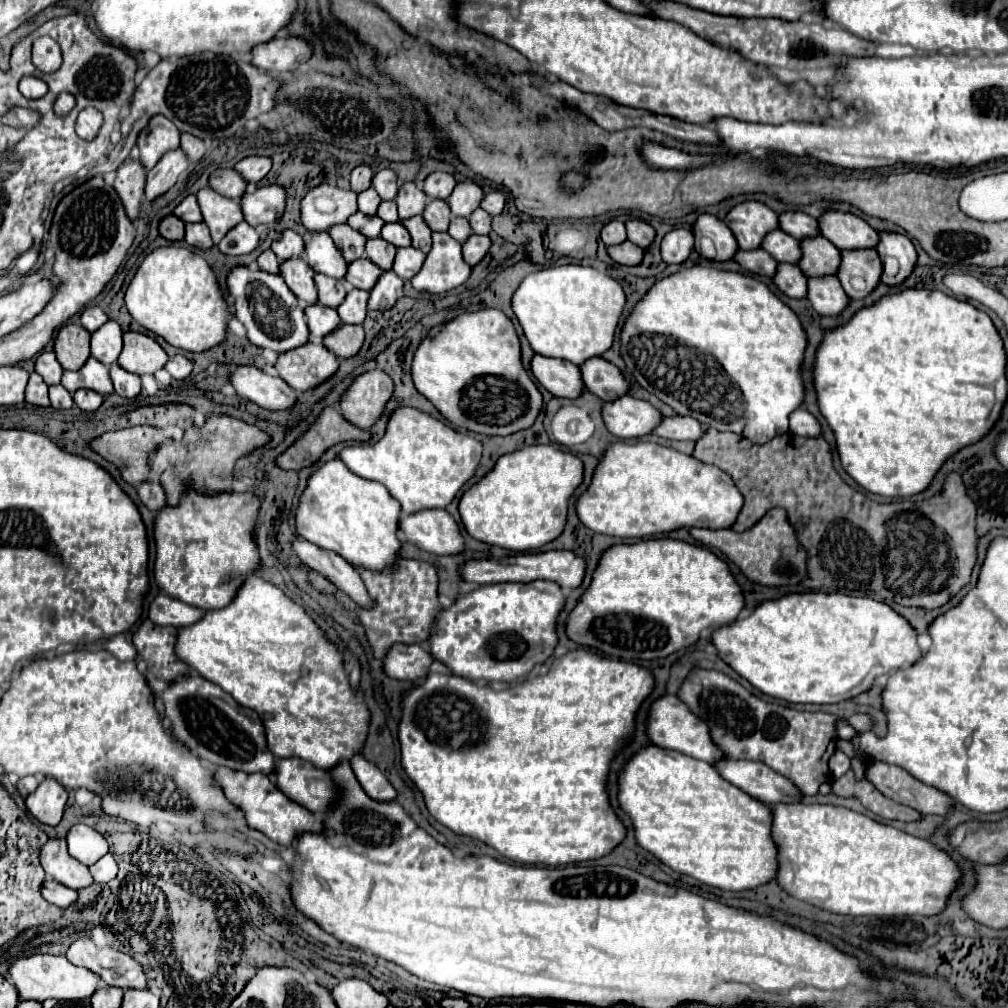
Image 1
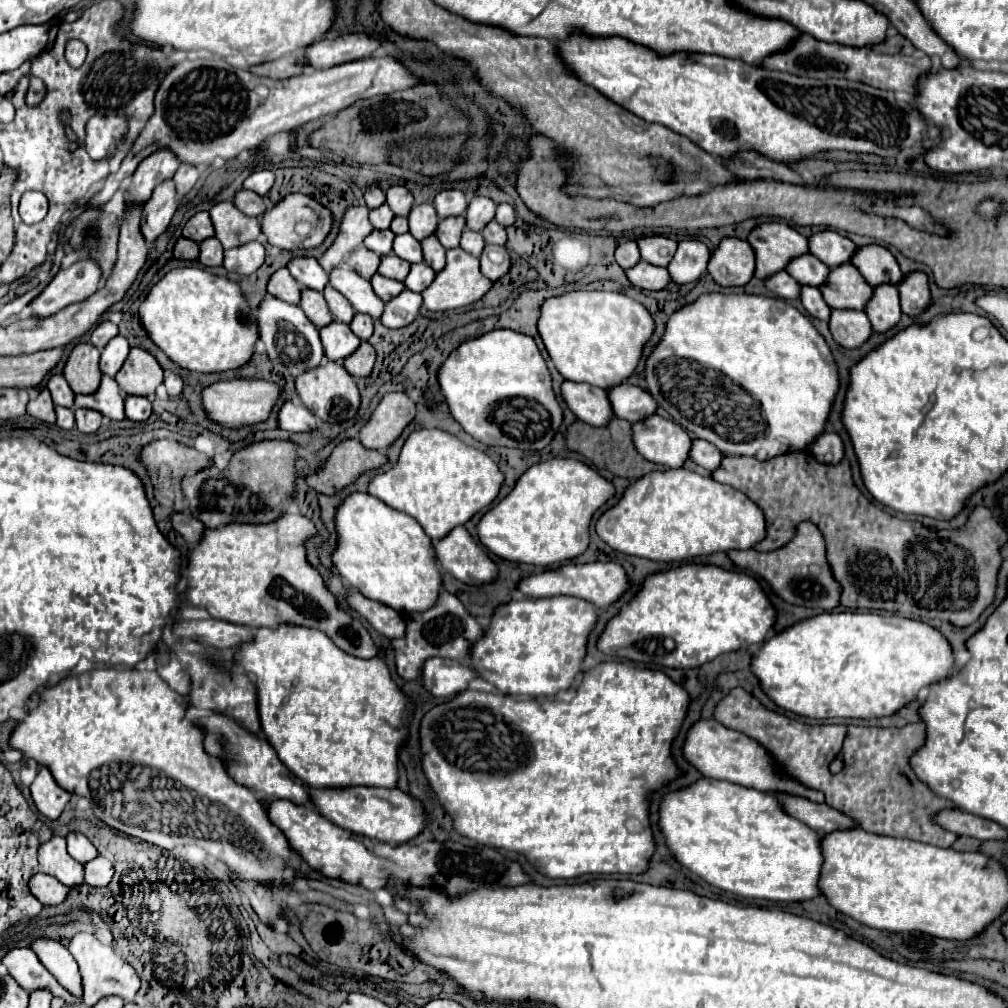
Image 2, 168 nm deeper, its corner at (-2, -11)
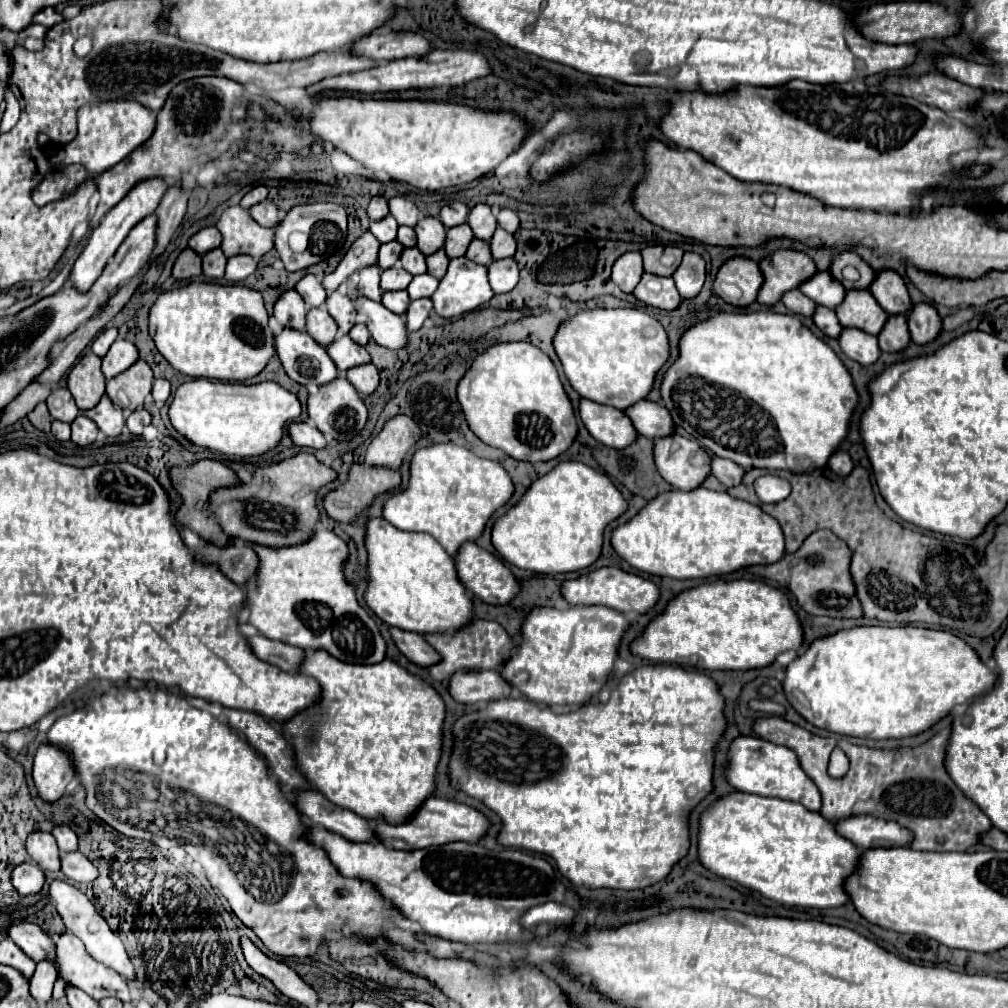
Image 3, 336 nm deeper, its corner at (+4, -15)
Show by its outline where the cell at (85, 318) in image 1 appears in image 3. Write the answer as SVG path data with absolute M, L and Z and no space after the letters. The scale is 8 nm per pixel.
M114 326L102 330L102 332L94 338L94 342L92 342L92 352L98 354L100 358L104 358L106 352L108 352L108 348L112 346L112 342L114 342L116 338L118 338L118 330L116 330Z

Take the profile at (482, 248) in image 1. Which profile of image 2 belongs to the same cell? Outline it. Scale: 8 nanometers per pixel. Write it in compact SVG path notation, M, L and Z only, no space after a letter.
M486 244L484 252L480 256L480 272L490 278L492 282L502 278L510 268L510 256L504 246L492 246Z

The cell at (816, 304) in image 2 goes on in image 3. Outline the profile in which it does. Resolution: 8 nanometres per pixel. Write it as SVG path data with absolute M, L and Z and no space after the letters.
M818 306L816 308L816 314L814 314L814 324L830 338L838 338L842 334L842 326L838 322L838 316L834 310L828 310L824 306Z

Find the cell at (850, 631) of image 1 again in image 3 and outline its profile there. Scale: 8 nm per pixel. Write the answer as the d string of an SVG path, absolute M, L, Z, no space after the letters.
M858 626L812 642L806 652L786 668L784 690L790 704L816 728L854 738L898 740L930 730L946 718L954 706L990 692L996 682L998 674L980 660L976 650L950 632L912 626Z

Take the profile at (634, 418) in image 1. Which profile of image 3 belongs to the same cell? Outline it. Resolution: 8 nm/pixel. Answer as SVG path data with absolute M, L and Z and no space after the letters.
M684 436L654 440L654 460L660 474L678 490L694 490L704 484L710 472L710 454Z

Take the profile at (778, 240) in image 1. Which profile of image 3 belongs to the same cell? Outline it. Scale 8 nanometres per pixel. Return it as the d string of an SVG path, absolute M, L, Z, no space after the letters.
M816 272L808 282L802 284L800 290L816 304L822 304L830 310L838 308L846 296L846 288L830 272Z

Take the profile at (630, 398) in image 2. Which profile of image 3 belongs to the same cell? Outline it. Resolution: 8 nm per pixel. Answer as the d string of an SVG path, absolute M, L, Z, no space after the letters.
M650 400L636 402L626 410L626 414L632 418L636 430L646 438L666 438L672 436L676 430L670 412L666 412L664 406Z

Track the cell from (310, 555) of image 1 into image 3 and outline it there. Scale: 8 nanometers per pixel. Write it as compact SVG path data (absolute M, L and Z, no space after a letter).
M390 628L390 634L394 636L394 642L400 648L400 652L408 660L414 660L414 664L432 666L432 664L440 662L440 654L430 644L426 644L426 640L420 634L404 632L398 628Z

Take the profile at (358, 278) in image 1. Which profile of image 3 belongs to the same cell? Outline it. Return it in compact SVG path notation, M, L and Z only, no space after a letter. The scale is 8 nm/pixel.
M406 290L384 292L382 294L382 304L394 314L406 314L406 308L410 306L410 296L408 296Z

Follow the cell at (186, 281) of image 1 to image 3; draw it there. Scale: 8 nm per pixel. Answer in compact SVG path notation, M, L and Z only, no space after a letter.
M192 282L184 288L176 288L158 296L150 310L150 328L154 330L154 342L158 352L182 374L192 378L214 378L222 382L242 382L260 374L270 358L276 354L274 332L268 324L268 312L260 292L246 286L222 286Z

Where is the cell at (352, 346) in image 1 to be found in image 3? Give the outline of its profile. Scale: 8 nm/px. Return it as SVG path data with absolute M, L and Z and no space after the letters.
M364 364L364 366L350 368L346 372L346 378L350 380L350 384L358 390L358 394L362 398L374 394L378 384L380 384L380 376L378 376L378 370L374 368L374 364Z

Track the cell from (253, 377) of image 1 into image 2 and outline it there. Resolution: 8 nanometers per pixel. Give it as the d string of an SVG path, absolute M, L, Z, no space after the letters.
M286 400L278 410L278 426L288 432L308 432L318 426L318 420L302 404L294 404Z

